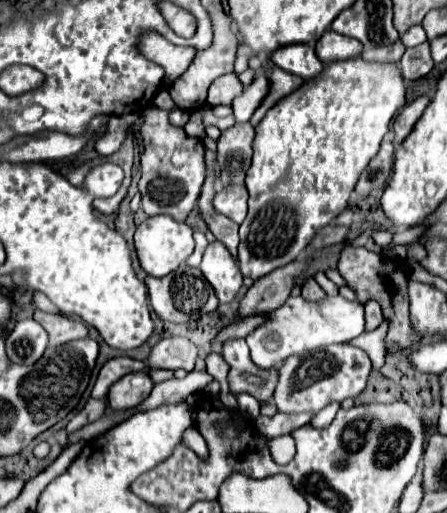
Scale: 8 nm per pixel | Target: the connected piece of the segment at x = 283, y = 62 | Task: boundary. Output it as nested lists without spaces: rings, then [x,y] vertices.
[[[301,43],[279,47],[279,51],[271,55],[271,61],[283,71],[299,75],[301,79],[311,79],[323,71],[323,63],[317,59],[315,49]]]

